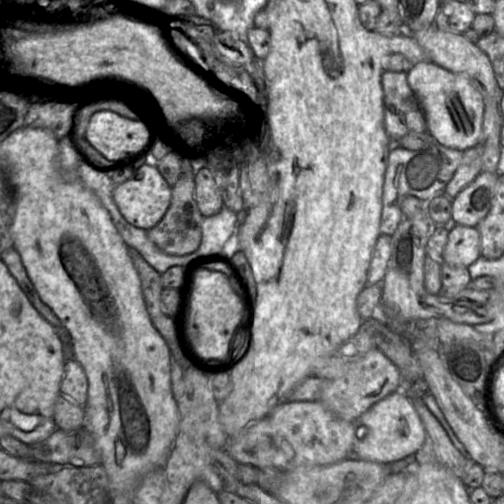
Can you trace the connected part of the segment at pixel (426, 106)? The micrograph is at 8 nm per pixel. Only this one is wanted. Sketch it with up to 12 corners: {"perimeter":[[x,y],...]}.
{"perimeter":[[431,61],[407,71],[435,141],[479,145],[485,103]]}

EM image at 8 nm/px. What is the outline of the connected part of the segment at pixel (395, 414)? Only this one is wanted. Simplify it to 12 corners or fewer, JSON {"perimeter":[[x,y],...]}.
{"perimeter":[[399,389],[356,422],[352,456],[391,464],[413,458],[426,438]]}

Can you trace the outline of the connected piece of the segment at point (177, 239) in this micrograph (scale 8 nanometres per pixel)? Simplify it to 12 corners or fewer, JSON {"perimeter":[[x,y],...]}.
{"perimeter":[[182,173],[171,201],[147,236],[168,255],[201,242],[203,216],[195,173]]}

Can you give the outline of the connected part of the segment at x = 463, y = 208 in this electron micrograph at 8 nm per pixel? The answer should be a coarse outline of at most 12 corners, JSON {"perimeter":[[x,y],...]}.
{"perimeter":[[480,172],[452,199],[455,224],[476,227],[498,172]]}

